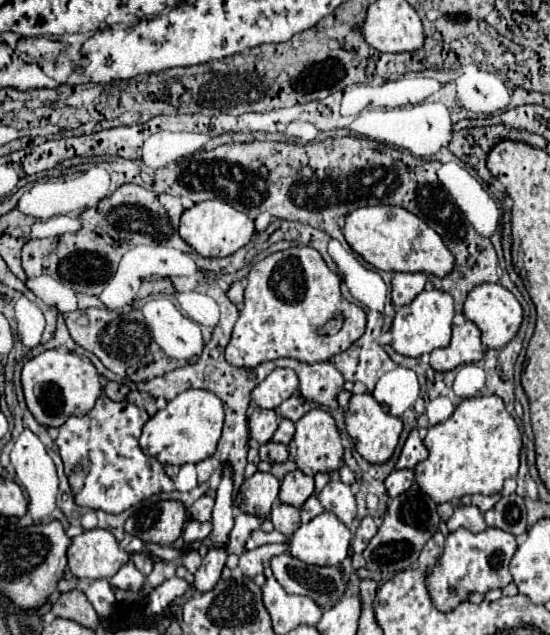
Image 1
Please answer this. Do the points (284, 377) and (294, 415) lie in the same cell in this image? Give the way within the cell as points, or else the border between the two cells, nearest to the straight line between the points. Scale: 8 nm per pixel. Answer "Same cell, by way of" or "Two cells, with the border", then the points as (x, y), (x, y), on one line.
Two cells, with the border (277, 411), (278, 407), (285, 400), (287, 400), (287, 398), (290, 398), (291, 396), (293, 396), (293, 394), (295, 394), (295, 392), (299, 391)

